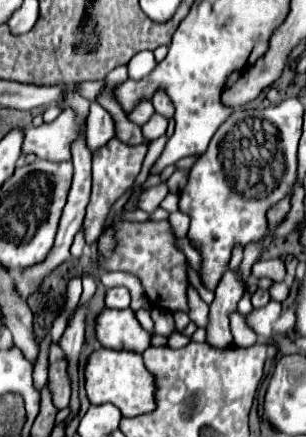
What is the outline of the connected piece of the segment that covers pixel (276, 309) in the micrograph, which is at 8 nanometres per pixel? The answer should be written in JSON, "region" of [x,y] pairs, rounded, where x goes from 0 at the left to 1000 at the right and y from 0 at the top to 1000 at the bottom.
{"region":[[[879,689],[866,703],[853,707],[827,707],[814,721],[801,721],[801,739],[859,776],[879,776],[892,767],[886,744],[899,739],[899,730],[918,716],[918,693],[905,689]]]}

